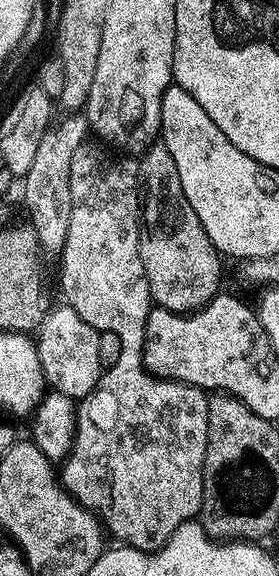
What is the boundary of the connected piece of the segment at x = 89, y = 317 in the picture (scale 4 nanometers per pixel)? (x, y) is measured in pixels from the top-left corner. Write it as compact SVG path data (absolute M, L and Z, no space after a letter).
M85 144L74 152L74 160L70 160L70 196L72 197L72 211L70 212L70 228L66 232L66 244L62 248L64 254L60 258L60 290L64 293L63 301L86 324L90 324L100 332L114 332L121 341L121 356L118 362L100 375L98 384L86 397L79 399L76 407L76 435L72 441L72 451L63 459L64 471L58 474L59 481L69 498L72 498L78 507L83 507L88 514L95 516L102 523L103 529L108 530L116 537L117 543L133 546L143 552L157 552L170 540L170 536L183 522L193 521L199 515L204 499L204 461L206 460L206 420L208 419L209 395L194 386L187 386L185 382L174 382L171 378L157 378L144 366L144 329L148 319L148 311L153 305L152 297L148 291L148 281L142 268L140 255L140 235L142 233L142 182L138 177L135 165L120 156L113 156L107 149L99 145Z

